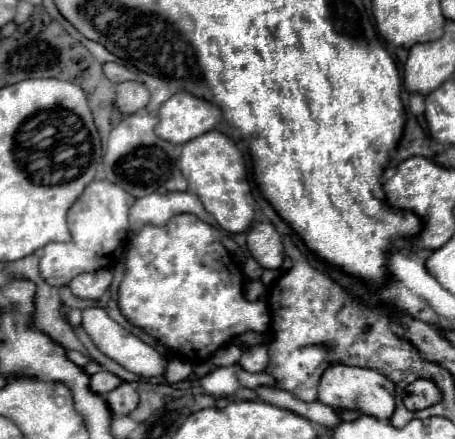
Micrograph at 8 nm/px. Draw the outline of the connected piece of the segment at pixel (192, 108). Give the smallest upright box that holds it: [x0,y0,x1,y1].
[158,91,222,143]

